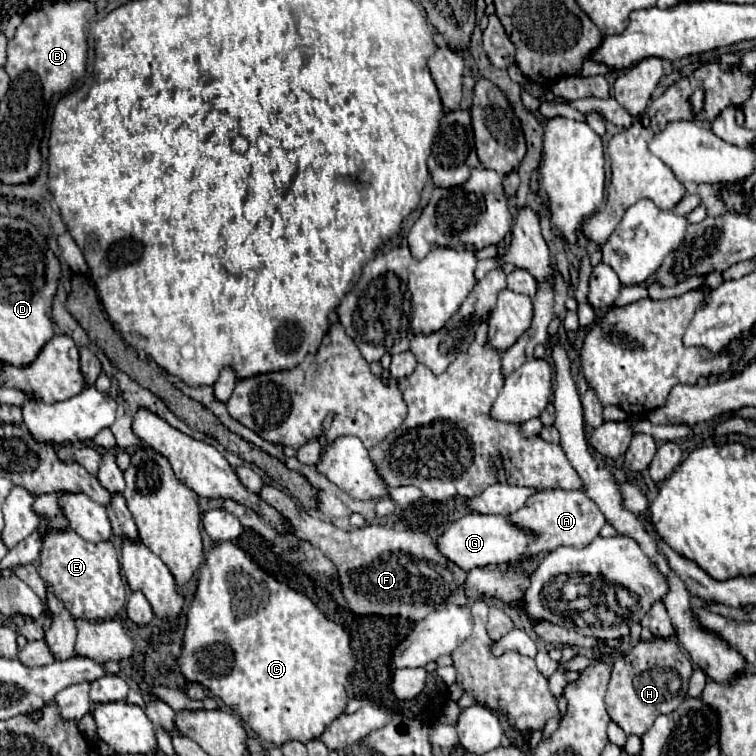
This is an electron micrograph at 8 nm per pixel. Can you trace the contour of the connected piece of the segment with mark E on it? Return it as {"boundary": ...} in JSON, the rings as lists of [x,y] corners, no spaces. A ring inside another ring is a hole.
{"boundary":[[[71,529],[49,531],[37,559],[37,573],[73,617],[85,621],[113,619],[125,605],[125,585],[119,573],[117,549],[111,541],[89,543]]]}

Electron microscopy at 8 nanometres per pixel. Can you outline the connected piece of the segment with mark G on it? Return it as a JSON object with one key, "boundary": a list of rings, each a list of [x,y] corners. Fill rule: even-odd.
{"boundary":[[[471,511],[463,515],[459,521],[455,521],[453,525],[449,525],[449,529],[441,537],[437,537],[435,543],[441,555],[445,555],[455,565],[459,565],[463,571],[469,571],[489,563],[517,563],[529,539],[531,535],[527,531],[517,529],[503,515],[483,515]]]}

